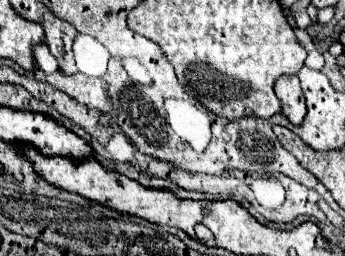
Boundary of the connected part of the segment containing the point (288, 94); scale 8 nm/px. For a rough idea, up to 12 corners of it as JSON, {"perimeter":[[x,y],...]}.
{"perimeter":[[280,76],[274,92],[282,114],[300,124],[306,114],[298,76]]}

